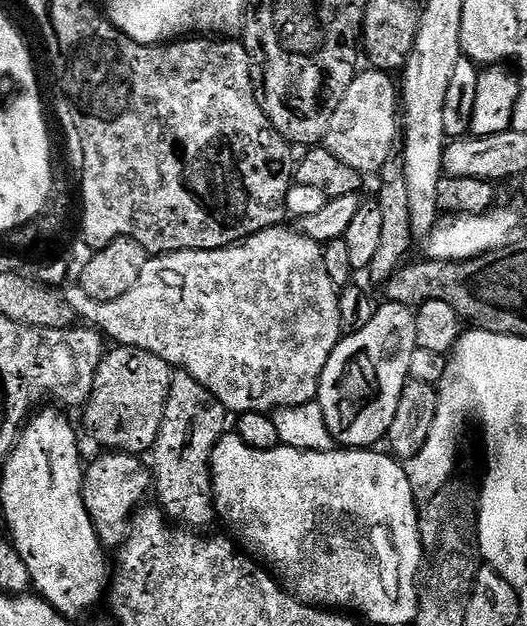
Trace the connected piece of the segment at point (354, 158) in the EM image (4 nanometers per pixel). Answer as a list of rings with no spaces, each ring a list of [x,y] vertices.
[[[378,70],[360,71],[353,78],[349,90],[345,90],[345,98],[337,106],[333,118],[327,127],[325,147],[345,166],[360,174],[378,174],[381,166],[385,166],[385,158],[397,144],[397,84],[390,75]]]

